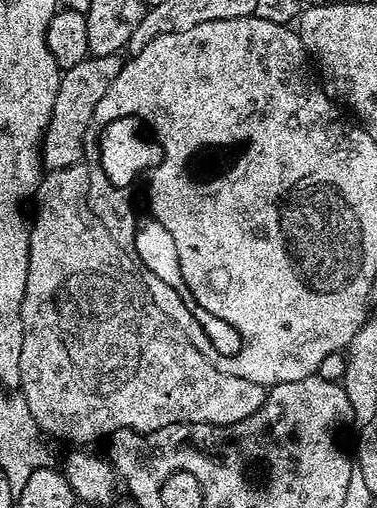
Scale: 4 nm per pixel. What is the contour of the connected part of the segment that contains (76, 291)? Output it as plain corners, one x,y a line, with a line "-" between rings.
84,162
71,165
67,169
59,169
58,171
49,171
41,180
41,184
37,186
35,192
35,200
37,199
37,216
32,216
31,226
29,229
29,264
27,265
27,289
23,293
23,353
19,360
19,369
21,370
21,385
19,394
27,401
27,409
31,409
31,417
35,417
37,428
46,436
54,435
57,439
70,439
73,445
93,445
96,439
104,440
106,437
116,433
118,429
131,429
132,431
154,431
155,429
163,429
167,425
175,425
176,423
206,423
207,425
215,425
216,427
226,427
232,423
243,421
247,417
251,417
263,405
267,394
267,387
264,383
256,383
255,381
246,381
244,377
231,377
227,373
219,373
219,369
215,369
215,365
211,365
211,361
207,361
203,357
203,353
199,353
199,349
195,349
195,345
191,345
191,341
183,333
183,329
179,329
179,325
175,325
175,321
171,321
171,317
167,317
167,313
163,313
163,309
159,309
159,305
155,305
155,301
149,297
149,290
145,288
145,283
141,279
141,272
137,266
133,264
133,259
126,253
120,245
115,241
115,237
111,237
111,233
107,233
107,229
103,225
103,221
99,221
99,217
94,213
92,207
89,206
89,186
91,185
91,177
89,169

